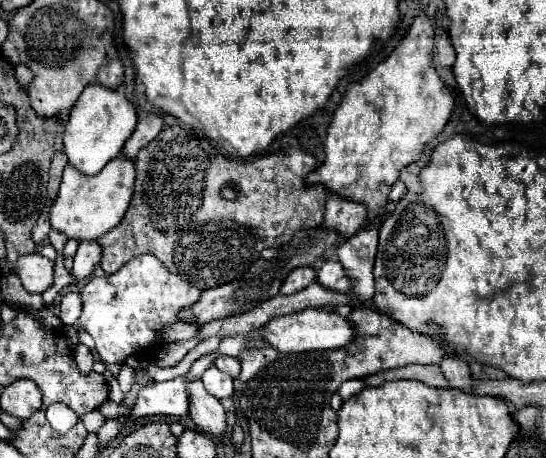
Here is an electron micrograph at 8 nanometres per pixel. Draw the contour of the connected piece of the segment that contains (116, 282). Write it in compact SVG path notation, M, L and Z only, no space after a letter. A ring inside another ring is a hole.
M138 255L112 275L92 277L82 287L82 315L66 329L70 347L78 345L76 329L84 327L98 345L98 355L104 363L124 363L130 355L152 359L156 341L166 325L178 323L180 313L200 301L202 289L170 273L154 255Z

